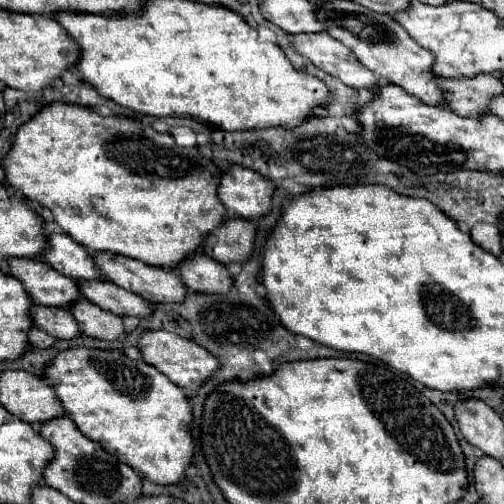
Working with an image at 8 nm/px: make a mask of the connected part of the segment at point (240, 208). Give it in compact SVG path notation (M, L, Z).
M234 165L222 175L218 197L230 215L242 219L260 219L270 213L274 191L276 185L272 179L252 169Z

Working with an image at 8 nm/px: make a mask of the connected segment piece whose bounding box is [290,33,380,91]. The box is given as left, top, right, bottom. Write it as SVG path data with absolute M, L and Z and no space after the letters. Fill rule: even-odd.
M310 33L310 35L290 35L292 45L296 51L300 51L306 59L312 59L312 63L346 83L354 89L378 89L380 81L372 71L368 71L356 55L348 47L344 47L340 41L332 39L328 33Z

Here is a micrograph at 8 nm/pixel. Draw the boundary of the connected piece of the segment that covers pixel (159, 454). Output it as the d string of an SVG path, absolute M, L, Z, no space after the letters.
M88 347L68 349L56 355L56 359L46 367L44 379L56 391L60 403L78 429L92 441L100 443L108 453L116 455L122 463L130 465L142 477L158 485L176 485L184 479L186 467L194 459L192 441L192 403L188 395L172 383L164 373L144 361L132 361L120 351L100 351Z

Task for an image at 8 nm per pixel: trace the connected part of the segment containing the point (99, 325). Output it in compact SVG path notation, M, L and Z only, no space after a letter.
M86 299L74 303L70 307L70 311L72 311L74 319L78 321L80 329L84 331L84 335L96 337L96 339L106 339L106 341L124 341L126 329L124 329L122 317L108 313L108 311L92 305Z

